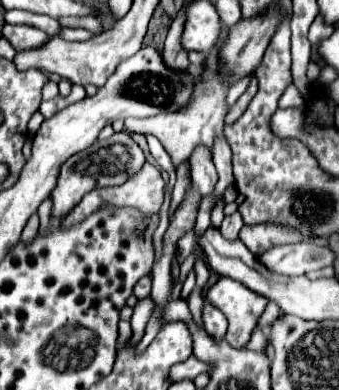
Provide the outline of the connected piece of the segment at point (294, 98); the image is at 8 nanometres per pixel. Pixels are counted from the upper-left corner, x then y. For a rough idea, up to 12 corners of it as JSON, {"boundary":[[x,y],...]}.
{"boundary":[[291,83],[281,95],[279,107],[303,103],[299,89]]}

